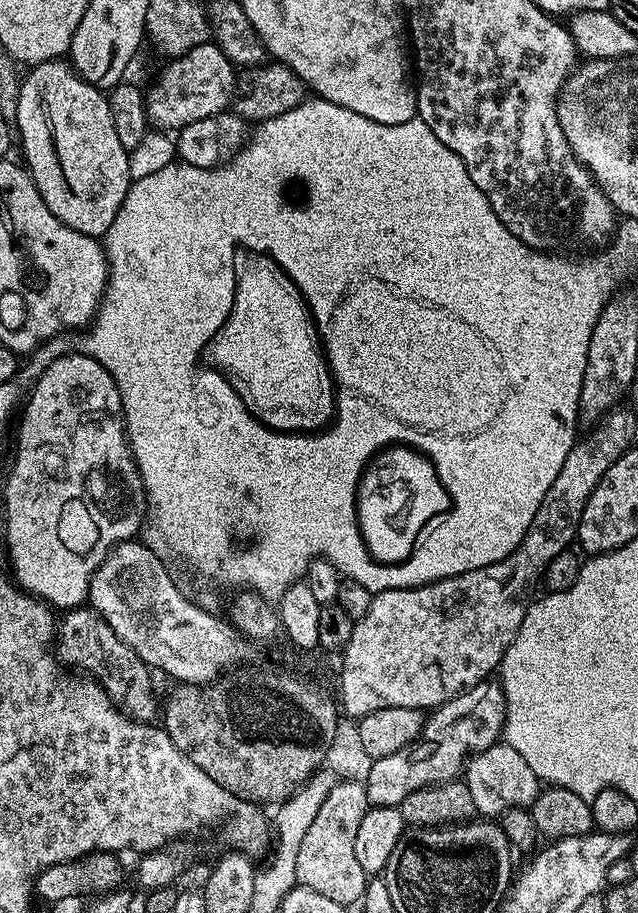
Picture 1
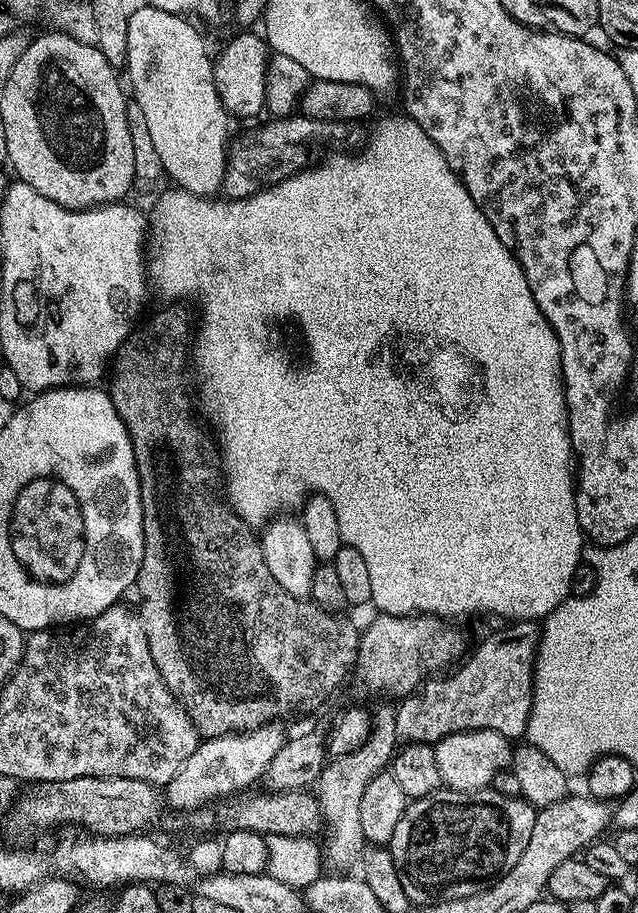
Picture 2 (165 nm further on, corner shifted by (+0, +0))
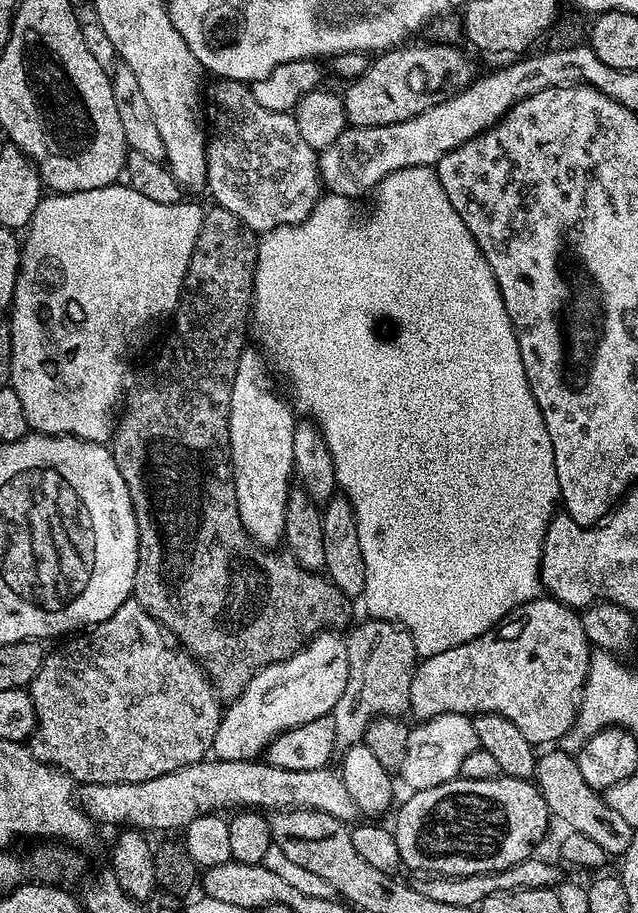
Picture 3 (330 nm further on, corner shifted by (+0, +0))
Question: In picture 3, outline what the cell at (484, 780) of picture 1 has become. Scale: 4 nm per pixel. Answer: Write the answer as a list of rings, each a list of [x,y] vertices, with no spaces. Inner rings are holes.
[[[442,714],[436,716],[433,720],[425,720],[417,723],[408,734],[408,745],[406,746],[406,754],[404,760],[398,769],[398,776],[400,775],[406,783],[409,784],[409,789],[415,790],[417,788],[429,788],[430,786],[438,786],[445,784],[451,780],[457,779],[460,776],[460,767],[463,760],[466,759],[466,754],[470,754],[478,747],[476,742],[476,731],[472,725],[469,717],[462,714]]]

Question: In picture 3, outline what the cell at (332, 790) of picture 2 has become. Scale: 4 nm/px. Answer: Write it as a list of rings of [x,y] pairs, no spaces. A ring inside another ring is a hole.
[[[365,619],[365,624],[360,624],[352,633],[347,633],[348,645],[348,677],[346,678],[346,690],[342,690],[342,698],[331,710],[331,718],[334,722],[334,734],[337,745],[351,746],[359,744],[366,734],[366,726],[374,722],[379,716],[403,717],[410,709],[410,682],[416,673],[418,657],[412,636],[398,624],[392,624],[388,620]]]

